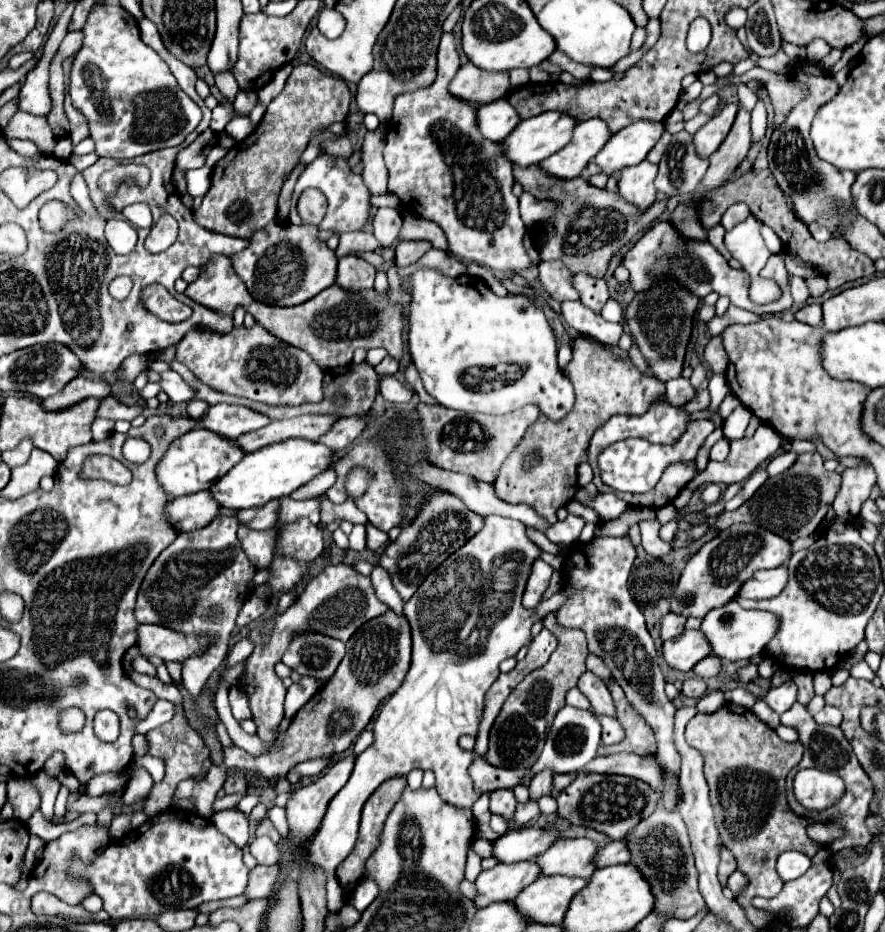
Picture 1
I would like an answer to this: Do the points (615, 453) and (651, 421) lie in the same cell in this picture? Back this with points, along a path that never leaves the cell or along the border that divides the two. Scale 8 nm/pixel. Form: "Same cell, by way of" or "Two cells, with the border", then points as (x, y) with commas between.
Two cells, with the border (600, 476), (597, 457), (610, 444), (620, 440), (627, 440), (628, 438), (641, 438), (655, 445), (667, 445)

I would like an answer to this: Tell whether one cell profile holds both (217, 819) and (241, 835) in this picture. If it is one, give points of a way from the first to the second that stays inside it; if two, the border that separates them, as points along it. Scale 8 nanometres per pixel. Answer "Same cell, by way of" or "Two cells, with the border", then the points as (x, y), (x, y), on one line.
Same cell, by way of (229, 831)

